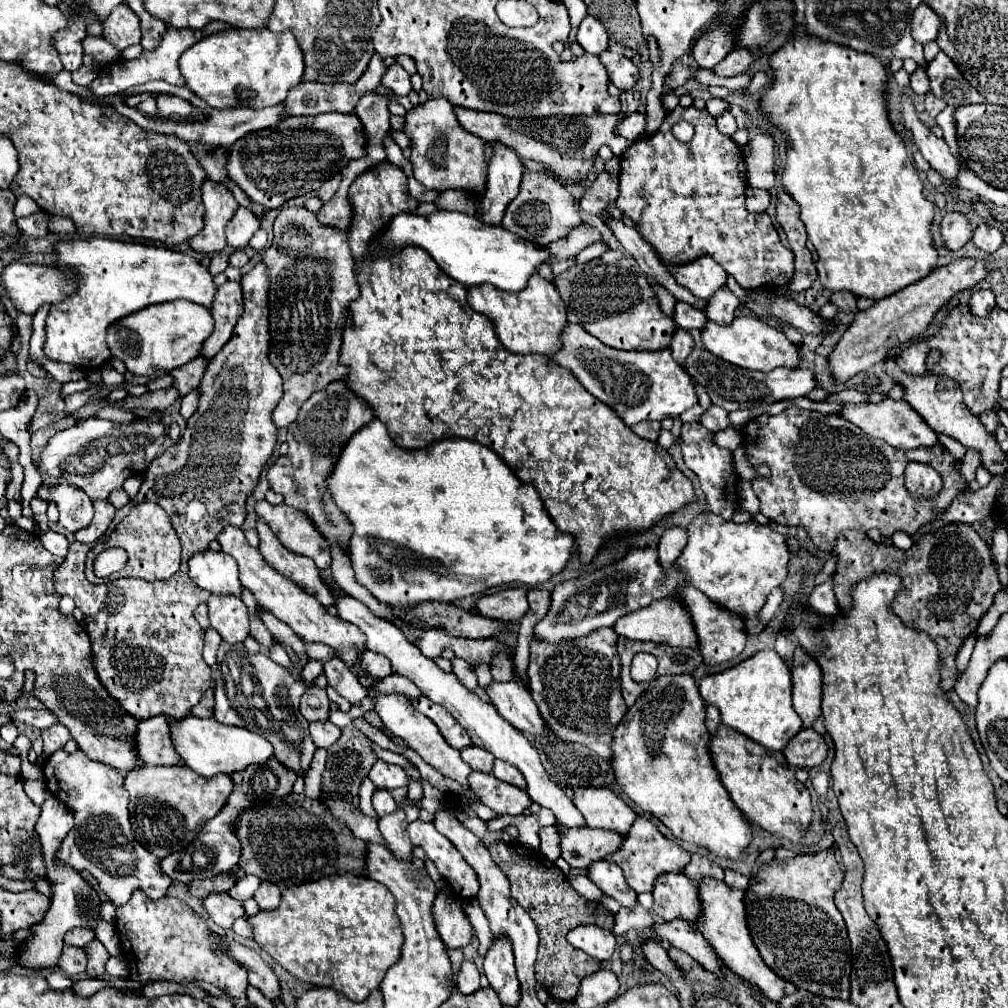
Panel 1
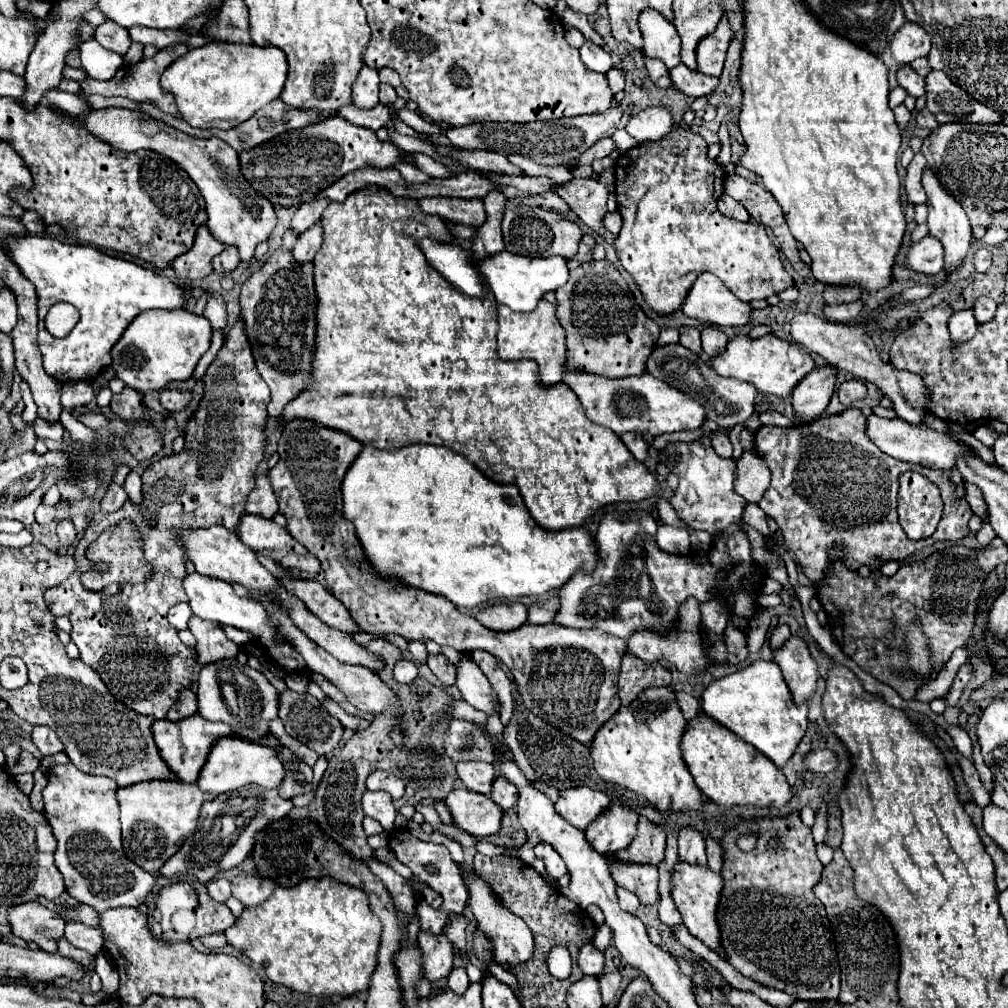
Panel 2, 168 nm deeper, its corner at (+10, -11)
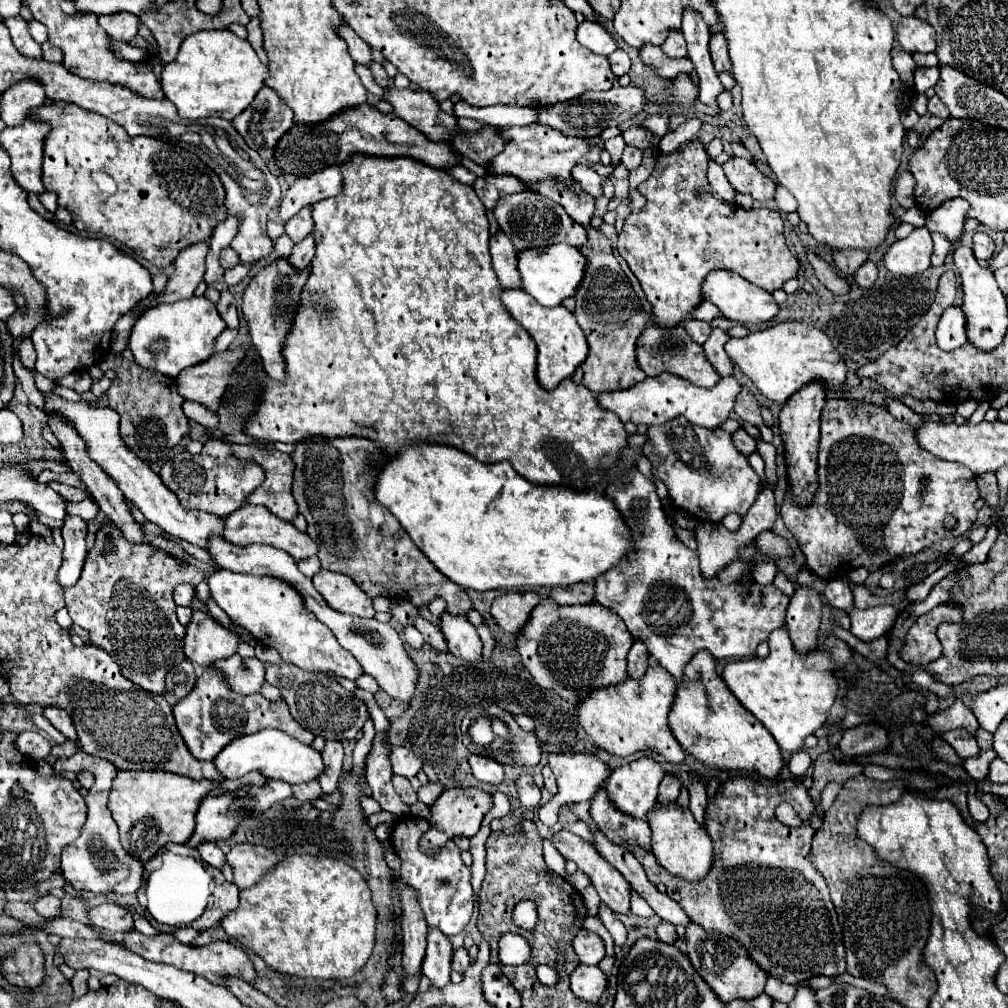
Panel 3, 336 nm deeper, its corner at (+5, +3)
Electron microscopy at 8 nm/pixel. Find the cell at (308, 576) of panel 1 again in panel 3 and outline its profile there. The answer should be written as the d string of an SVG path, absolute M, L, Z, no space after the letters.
M319 570L313 576L313 586L331 608L343 614L355 614L361 618L375 616L371 598L349 576L331 570Z

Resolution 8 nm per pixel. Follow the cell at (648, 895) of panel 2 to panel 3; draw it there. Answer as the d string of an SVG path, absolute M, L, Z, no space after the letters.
M601 786L591 798L591 816L595 818L595 822L599 822L599 830L603 830L603 834L607 834L607 838L611 838L615 844L625 848L629 844L649 846L651 844L649 824L641 818L623 814L607 796L609 794L605 786Z

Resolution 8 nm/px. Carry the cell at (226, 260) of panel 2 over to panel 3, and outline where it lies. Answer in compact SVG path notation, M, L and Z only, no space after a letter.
M223 248L223 250L221 250L221 258L219 258L219 262L221 262L223 270L229 270L229 268L233 268L233 266L239 264L239 256L235 254L235 250L231 250L231 248Z

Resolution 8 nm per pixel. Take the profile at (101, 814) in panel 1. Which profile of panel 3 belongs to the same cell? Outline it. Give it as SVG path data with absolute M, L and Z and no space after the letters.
M83 750L75 752L71 758L59 758L55 762L55 770L91 770L95 776L95 784L91 786L89 794L85 796L87 804L87 820L83 826L81 836L63 848L61 854L61 868L65 880L79 892L87 890L93 894L133 894L141 886L141 876L143 876L143 866L139 860L131 858L121 846L119 846L119 832L115 826L115 820L111 818L111 812L107 812L107 794L111 790L111 782L115 778L115 766L103 758L95 758L91 754L85 754Z

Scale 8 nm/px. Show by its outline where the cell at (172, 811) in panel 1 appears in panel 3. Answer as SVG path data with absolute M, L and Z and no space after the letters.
M252 771L237 780L225 779L225 782L203 782L203 780L191 780L183 778L179 774L171 772L117 772L113 778L109 804L113 820L119 826L121 834L121 846L127 854L137 858L139 862L147 862L151 856L155 856L167 842L187 844L193 830L195 830L195 814L203 800L203 796L211 788L222 787L234 791L241 785L254 784L262 786L266 777L258 771Z

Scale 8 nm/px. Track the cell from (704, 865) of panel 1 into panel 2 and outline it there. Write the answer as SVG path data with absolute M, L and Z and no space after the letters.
M680 830L678 836L678 846L680 846L680 860L686 864L694 866L706 866L706 848L704 848L704 838L696 830Z

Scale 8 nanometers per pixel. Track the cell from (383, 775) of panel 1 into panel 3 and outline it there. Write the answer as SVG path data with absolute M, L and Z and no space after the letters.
M397 746L395 752L391 752L391 764L393 764L393 772L405 778L413 778L421 770L419 758L405 746Z

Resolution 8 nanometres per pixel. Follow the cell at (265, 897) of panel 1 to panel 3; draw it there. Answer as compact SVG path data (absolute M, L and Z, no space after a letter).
M237 844L227 854L227 862L233 868L235 884L243 890L255 886L255 882L259 882L259 878L279 860L273 850L261 844Z

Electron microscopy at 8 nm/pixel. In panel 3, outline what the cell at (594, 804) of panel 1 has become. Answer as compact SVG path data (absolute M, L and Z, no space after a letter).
M551 752L547 766L557 778L557 800L561 804L587 802L611 772L595 754L581 752Z

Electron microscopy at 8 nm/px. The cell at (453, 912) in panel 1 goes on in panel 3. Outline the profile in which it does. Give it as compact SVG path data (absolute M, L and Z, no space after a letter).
M429 930L427 934L427 954L423 960L423 976L429 978L431 986L443 988L451 978L451 956L453 948L447 936L439 934L439 930Z

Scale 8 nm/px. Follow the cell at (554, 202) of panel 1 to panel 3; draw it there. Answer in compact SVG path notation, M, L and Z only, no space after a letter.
M523 190L517 194L509 194L499 198L499 202L493 208L493 216L497 218L501 230L507 234L507 238L513 242L515 250L527 250L527 248L537 248L537 246L551 246L557 242L565 242L571 246L583 246L587 242L587 230L577 224L565 210L563 206L555 202L545 202L537 192Z

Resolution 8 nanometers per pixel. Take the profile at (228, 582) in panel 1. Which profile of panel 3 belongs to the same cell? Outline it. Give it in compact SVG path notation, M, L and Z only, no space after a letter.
M217 570L211 578L207 578L207 584L211 588L213 600L229 616L229 620L235 626L245 628L261 644L275 648L281 654L283 662L291 662L303 670L331 672L339 678L349 680L355 680L363 674L363 668L359 666L355 656L339 646L333 632L305 608L301 594L287 580Z

